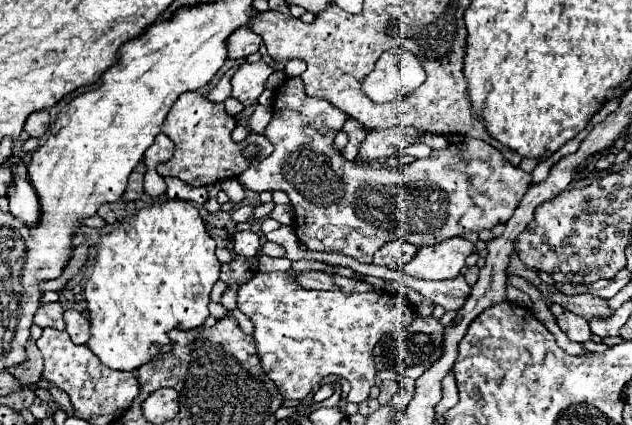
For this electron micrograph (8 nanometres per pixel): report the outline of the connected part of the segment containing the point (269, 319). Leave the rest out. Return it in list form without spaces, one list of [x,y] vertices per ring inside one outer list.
[[[258,272],[250,282],[238,290],[238,308],[252,320],[256,350],[262,362],[262,370],[278,386],[280,394],[286,400],[306,398],[322,378],[336,374],[350,384],[348,402],[360,404],[368,398],[370,388],[374,386],[376,366],[374,366],[374,348],[384,334],[406,330],[416,318],[410,302],[386,292],[370,294],[342,294],[342,292],[324,292],[324,290],[306,290],[302,288],[288,272]]]

